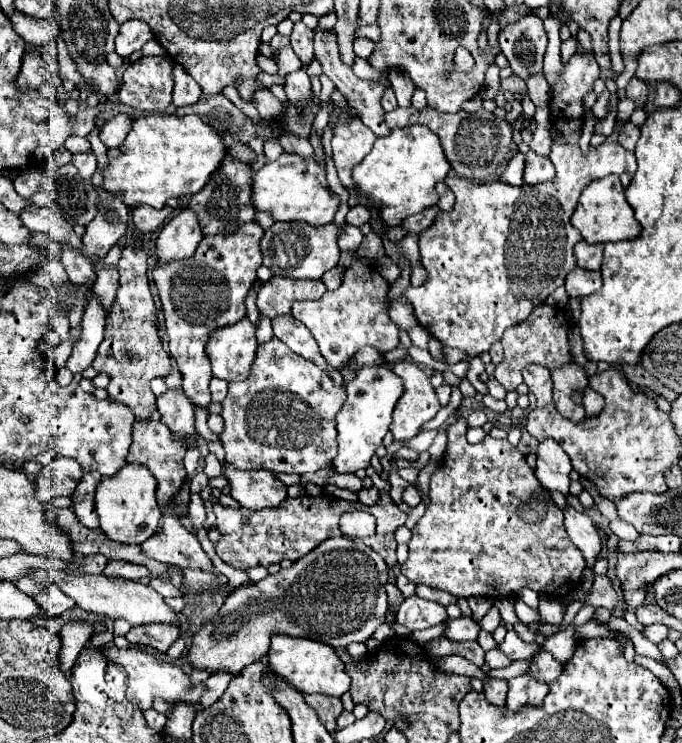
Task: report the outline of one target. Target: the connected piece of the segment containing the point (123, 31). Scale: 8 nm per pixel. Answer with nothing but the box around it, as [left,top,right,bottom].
[115,21,153,59]

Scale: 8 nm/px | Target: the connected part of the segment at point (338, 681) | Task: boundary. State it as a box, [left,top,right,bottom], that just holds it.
[267,635,351,697]

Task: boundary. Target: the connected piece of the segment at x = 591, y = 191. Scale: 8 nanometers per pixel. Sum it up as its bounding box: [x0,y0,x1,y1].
[571,175,641,243]

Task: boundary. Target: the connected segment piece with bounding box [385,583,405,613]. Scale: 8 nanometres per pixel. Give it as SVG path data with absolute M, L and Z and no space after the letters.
M387 583L385 591L387 591L387 597L389 597L389 611L395 613L397 607L401 605L401 601L403 601L405 597L403 597L403 593L397 589L397 585L393 585L393 583Z

